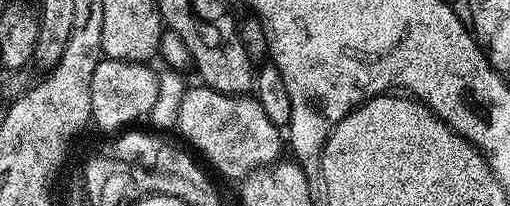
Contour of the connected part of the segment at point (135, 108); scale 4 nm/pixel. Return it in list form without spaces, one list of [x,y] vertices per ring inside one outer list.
[[[101,59],[99,66],[94,70],[94,78],[90,78],[90,102],[92,103],[91,123],[97,124],[104,134],[116,134],[121,130],[127,129],[129,126],[135,125],[135,120],[140,120],[149,115],[152,106],[158,98],[158,90],[160,89],[160,76],[152,73],[148,69],[147,63],[135,64],[134,62],[126,62],[125,60]]]

